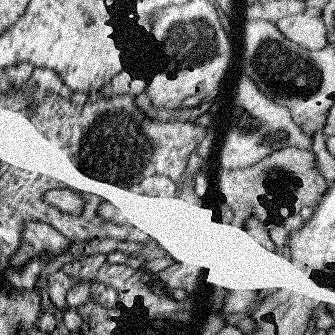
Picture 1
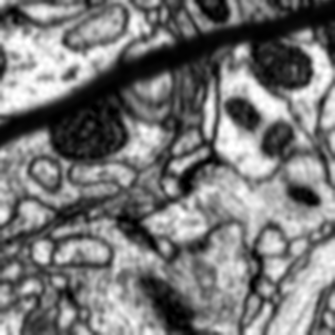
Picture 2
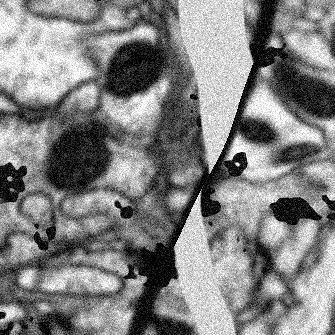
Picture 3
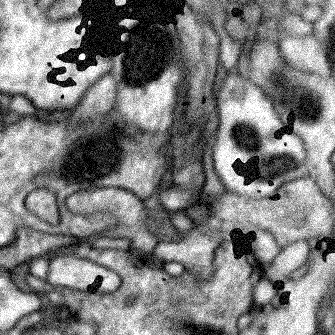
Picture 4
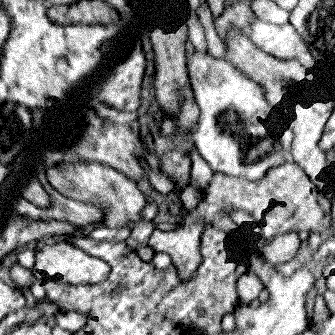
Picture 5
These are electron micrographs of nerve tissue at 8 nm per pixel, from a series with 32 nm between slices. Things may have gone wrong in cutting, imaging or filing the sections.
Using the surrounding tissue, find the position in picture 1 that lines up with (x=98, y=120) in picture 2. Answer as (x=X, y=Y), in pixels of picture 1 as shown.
(x=122, y=139)

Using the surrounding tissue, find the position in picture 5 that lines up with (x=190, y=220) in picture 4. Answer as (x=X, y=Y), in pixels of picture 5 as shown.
(x=180, y=204)

